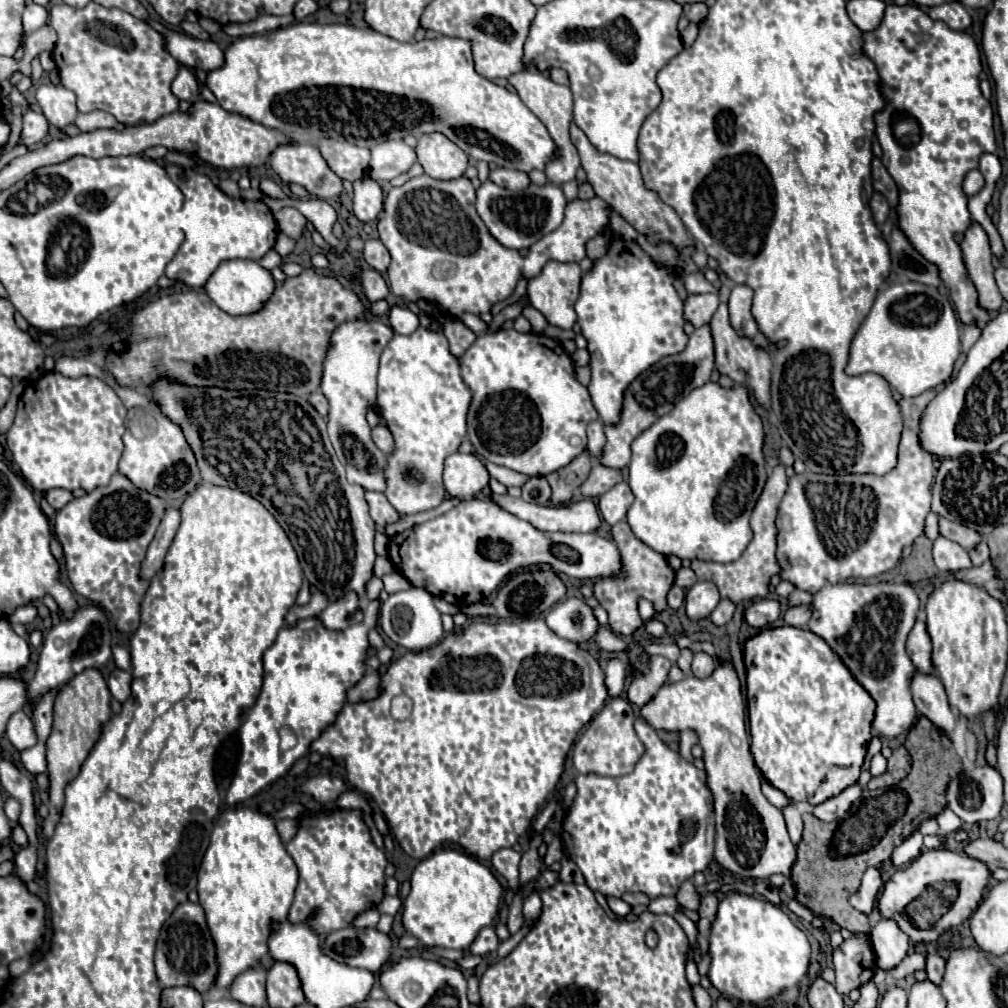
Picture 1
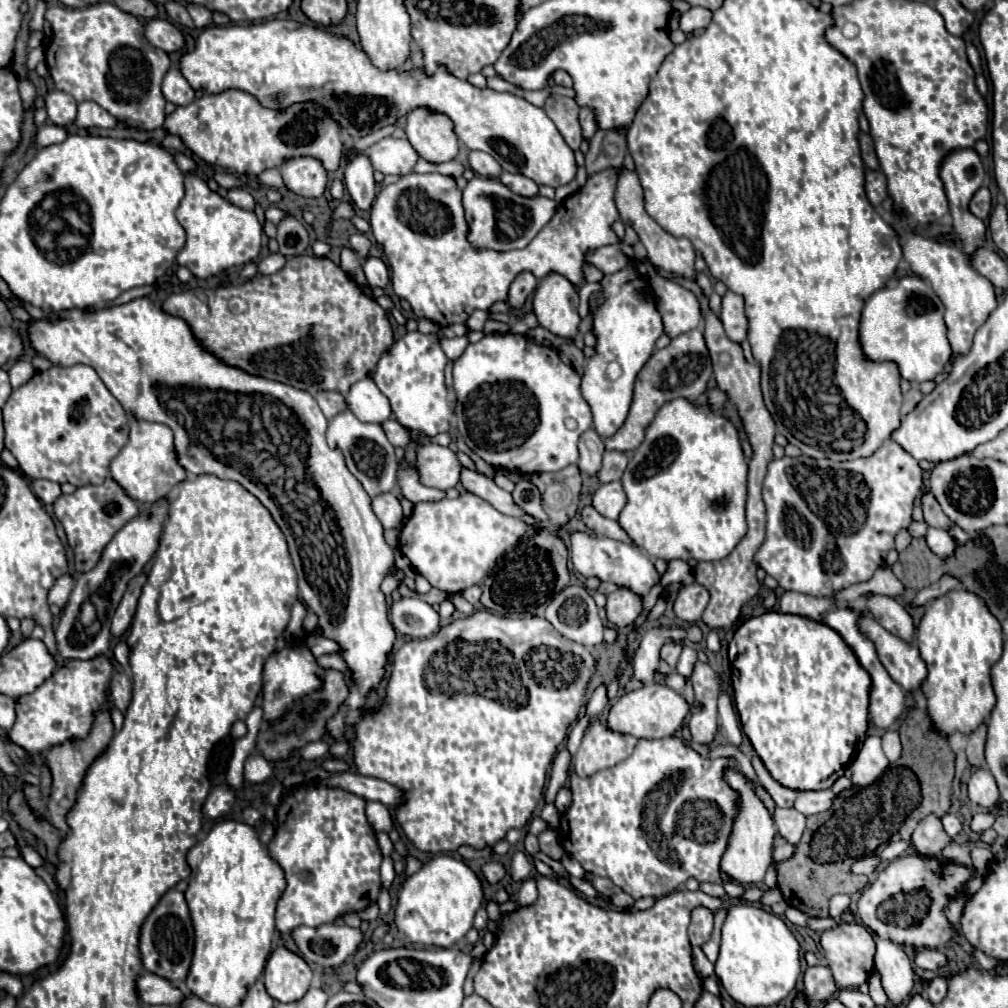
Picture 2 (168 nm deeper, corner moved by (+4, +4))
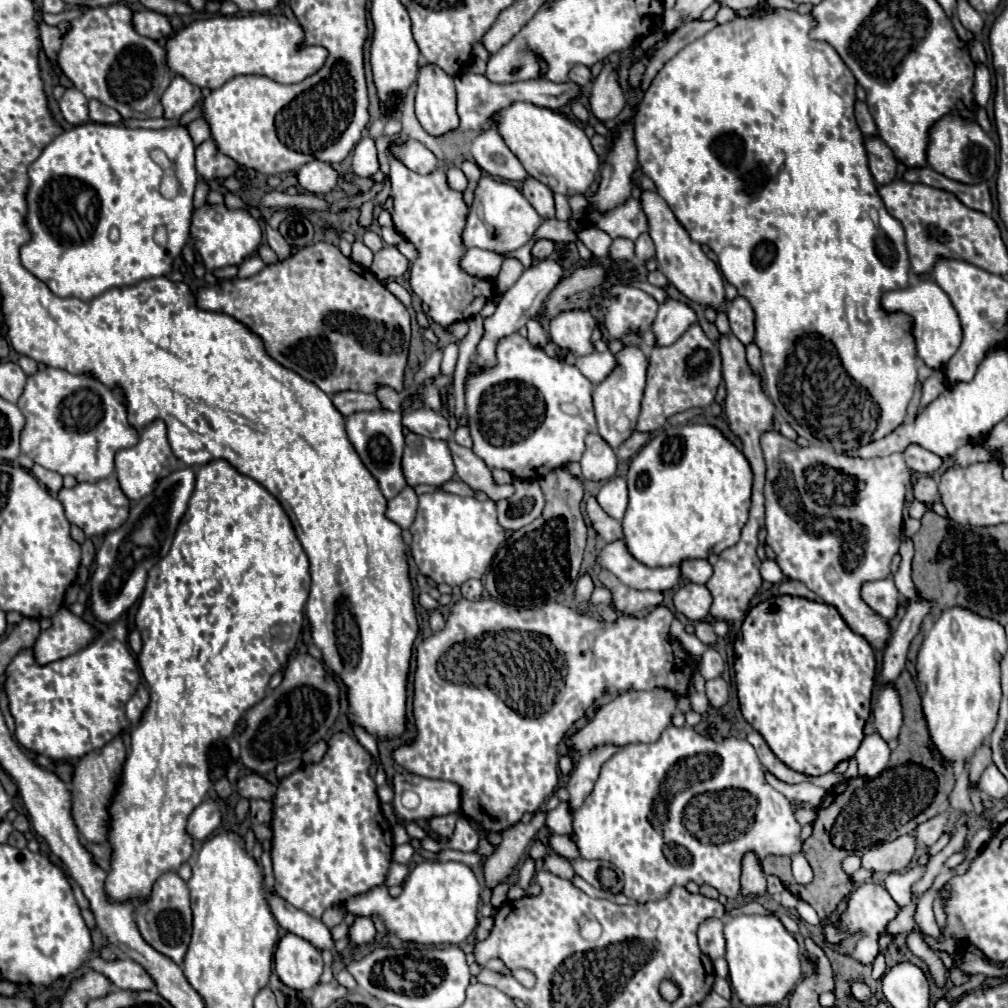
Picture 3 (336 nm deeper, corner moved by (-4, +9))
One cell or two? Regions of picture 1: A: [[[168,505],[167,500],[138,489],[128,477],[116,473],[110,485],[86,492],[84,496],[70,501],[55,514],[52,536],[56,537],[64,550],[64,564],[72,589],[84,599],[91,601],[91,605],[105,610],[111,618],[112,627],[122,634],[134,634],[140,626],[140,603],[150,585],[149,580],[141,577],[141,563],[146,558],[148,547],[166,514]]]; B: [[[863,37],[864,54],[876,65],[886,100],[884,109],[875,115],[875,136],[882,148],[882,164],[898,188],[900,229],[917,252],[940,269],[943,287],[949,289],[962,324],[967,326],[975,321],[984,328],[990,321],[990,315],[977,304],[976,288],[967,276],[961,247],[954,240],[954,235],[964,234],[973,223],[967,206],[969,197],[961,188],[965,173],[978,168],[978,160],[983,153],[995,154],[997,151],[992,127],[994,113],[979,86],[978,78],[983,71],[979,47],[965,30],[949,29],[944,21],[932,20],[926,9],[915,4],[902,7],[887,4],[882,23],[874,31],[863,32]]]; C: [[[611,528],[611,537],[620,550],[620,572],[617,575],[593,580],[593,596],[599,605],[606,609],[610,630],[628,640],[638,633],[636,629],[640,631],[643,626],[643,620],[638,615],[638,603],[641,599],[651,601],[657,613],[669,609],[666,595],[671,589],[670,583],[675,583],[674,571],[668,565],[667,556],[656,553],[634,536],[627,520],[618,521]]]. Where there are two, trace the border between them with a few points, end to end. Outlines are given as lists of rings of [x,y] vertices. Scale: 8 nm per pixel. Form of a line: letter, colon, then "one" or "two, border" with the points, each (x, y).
A: one
B: one
C: one

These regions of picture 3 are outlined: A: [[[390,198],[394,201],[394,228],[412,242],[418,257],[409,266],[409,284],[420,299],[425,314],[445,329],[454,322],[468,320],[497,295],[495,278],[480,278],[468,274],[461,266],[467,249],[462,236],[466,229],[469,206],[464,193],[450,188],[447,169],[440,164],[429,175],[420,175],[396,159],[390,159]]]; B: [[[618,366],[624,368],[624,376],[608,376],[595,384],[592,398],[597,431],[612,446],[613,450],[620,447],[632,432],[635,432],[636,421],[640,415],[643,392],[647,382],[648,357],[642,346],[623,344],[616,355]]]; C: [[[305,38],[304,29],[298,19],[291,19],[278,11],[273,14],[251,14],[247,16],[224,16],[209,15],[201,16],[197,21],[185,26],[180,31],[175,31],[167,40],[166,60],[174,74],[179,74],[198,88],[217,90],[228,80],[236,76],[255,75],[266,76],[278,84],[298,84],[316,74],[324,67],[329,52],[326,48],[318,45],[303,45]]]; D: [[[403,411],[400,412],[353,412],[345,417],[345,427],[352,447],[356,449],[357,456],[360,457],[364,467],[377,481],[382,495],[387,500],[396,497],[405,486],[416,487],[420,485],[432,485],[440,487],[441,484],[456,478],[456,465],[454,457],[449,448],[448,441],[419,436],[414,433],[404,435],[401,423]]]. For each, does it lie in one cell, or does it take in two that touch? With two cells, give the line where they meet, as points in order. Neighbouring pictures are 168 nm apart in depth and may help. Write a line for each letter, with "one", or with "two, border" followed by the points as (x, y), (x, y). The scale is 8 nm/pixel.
A: one
B: one
C: one
D: two, border (405, 437), (401, 470), (407, 484)

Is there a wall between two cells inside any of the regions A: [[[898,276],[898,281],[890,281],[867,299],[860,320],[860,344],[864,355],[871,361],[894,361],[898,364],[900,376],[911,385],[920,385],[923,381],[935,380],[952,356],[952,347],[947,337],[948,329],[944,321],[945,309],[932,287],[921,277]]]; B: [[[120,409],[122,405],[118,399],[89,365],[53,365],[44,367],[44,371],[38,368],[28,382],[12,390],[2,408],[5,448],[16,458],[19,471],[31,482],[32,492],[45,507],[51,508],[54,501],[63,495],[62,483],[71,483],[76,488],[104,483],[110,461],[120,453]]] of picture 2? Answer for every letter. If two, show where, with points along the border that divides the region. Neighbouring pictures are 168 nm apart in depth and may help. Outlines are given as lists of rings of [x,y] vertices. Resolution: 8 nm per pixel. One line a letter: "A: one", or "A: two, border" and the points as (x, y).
A: one
B: two, border (30, 481), (33, 478), (48, 478), (60, 484)

